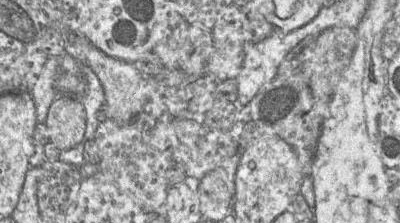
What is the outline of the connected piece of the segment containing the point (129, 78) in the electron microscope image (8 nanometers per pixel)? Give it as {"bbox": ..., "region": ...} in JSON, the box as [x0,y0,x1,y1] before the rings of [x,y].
{"bbox":[85,47,148,123],"region":[[[96,47],[89,50],[85,64],[93,70],[102,84],[105,104],[110,109],[110,118],[117,123],[129,123],[148,100],[148,77],[144,76],[134,63],[108,56]]]}

